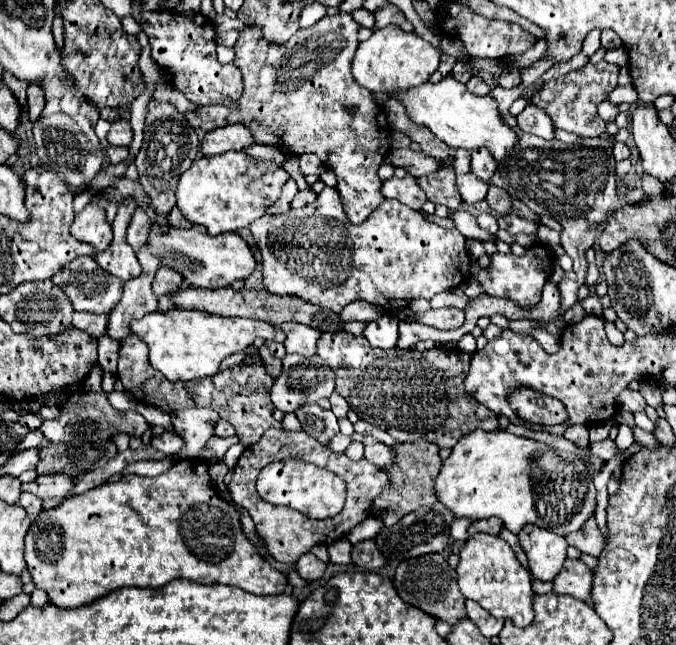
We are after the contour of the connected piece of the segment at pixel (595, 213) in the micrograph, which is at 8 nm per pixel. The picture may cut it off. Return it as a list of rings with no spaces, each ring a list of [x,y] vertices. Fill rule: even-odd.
[[[539,60],[533,66],[523,70],[523,82],[513,88],[493,88],[491,96],[497,102],[499,116],[501,120],[517,132],[519,140],[511,154],[497,164],[497,172],[491,176],[489,184],[495,184],[509,192],[513,198],[521,200],[529,210],[533,210],[539,216],[551,216],[563,226],[561,234],[561,246],[565,252],[573,258],[573,270],[569,274],[563,274],[561,282],[557,284],[561,292],[561,312],[559,318],[553,318],[551,322],[539,322],[543,330],[551,332],[553,336],[561,336],[565,322],[563,314],[579,300],[577,290],[585,284],[585,274],[587,274],[587,260],[585,260],[585,250],[593,246],[595,236],[597,236],[597,226],[607,220],[607,216],[621,206],[619,196],[615,192],[617,180],[615,180],[615,158],[613,158],[613,136],[617,134],[617,124],[609,122],[605,132],[611,138],[583,138],[575,144],[563,144],[557,140],[541,140],[539,136],[529,136],[521,132],[517,126],[515,116],[509,114],[509,106],[513,100],[521,96],[543,72],[547,72],[553,66],[553,60]]]

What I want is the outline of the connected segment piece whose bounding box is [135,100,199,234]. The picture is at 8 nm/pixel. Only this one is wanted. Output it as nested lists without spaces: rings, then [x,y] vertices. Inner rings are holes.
[[[149,100],[147,104],[147,120],[145,120],[145,138],[143,148],[135,160],[139,172],[139,184],[143,186],[149,204],[157,212],[155,224],[165,234],[169,230],[167,216],[175,206],[175,186],[179,176],[193,164],[199,154],[199,138],[189,124],[185,124],[185,116],[169,102]]]

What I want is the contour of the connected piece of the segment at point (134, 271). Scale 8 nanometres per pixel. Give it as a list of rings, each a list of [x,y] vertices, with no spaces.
[[[127,196],[121,202],[121,206],[117,210],[117,216],[113,220],[113,242],[109,244],[109,248],[105,252],[95,254],[97,264],[103,270],[107,270],[109,274],[121,278],[123,282],[131,280],[131,278],[137,278],[141,274],[141,266],[137,262],[137,256],[125,240],[127,226],[131,222],[133,210],[135,210],[135,200],[131,196]]]

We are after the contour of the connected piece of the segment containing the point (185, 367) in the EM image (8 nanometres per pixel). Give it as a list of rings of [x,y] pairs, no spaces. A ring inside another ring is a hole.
[[[177,308],[167,312],[153,312],[149,316],[143,316],[141,320],[131,320],[129,330],[147,344],[149,364],[171,382],[189,382],[197,378],[215,376],[219,372],[219,364],[227,356],[245,350],[257,338],[275,342],[285,340],[285,334],[279,328],[265,324],[261,320],[221,318],[199,310],[177,310]]]

